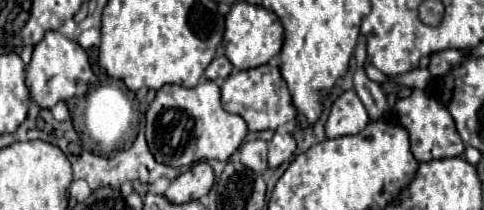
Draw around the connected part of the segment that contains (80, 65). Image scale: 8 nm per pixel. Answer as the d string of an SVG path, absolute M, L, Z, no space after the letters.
M51 30L45 34L45 38L35 46L33 50L33 58L27 66L27 88L31 92L31 100L35 104L39 104L39 108L47 108L51 110L57 102L67 102L69 98L75 98L75 96L83 96L87 94L87 90L91 88L91 84L95 82L95 74L89 66L89 60L87 60L87 54L85 50L63 38L59 32Z

